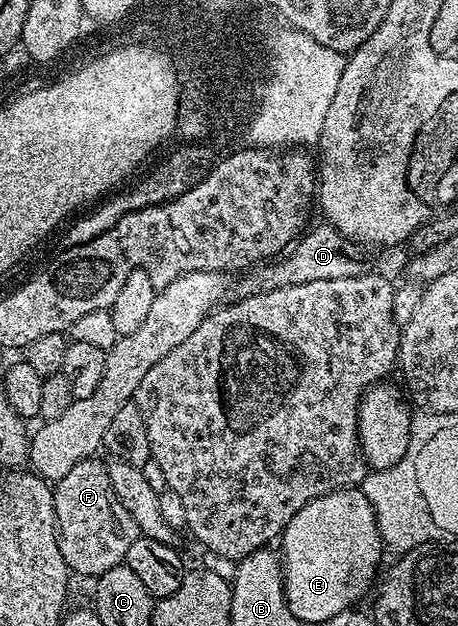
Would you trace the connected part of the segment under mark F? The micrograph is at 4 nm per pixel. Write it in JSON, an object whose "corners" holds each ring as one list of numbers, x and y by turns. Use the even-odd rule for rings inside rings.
{"corners":[[89,457,73,464,73,469,53,486,61,556,72,575,84,574,88,580,109,572,109,568,124,565,129,544,141,537,137,524,133,524,133,516,121,508,121,500,117,500,117,492,109,484,106,465,95,461,99,460]]}

